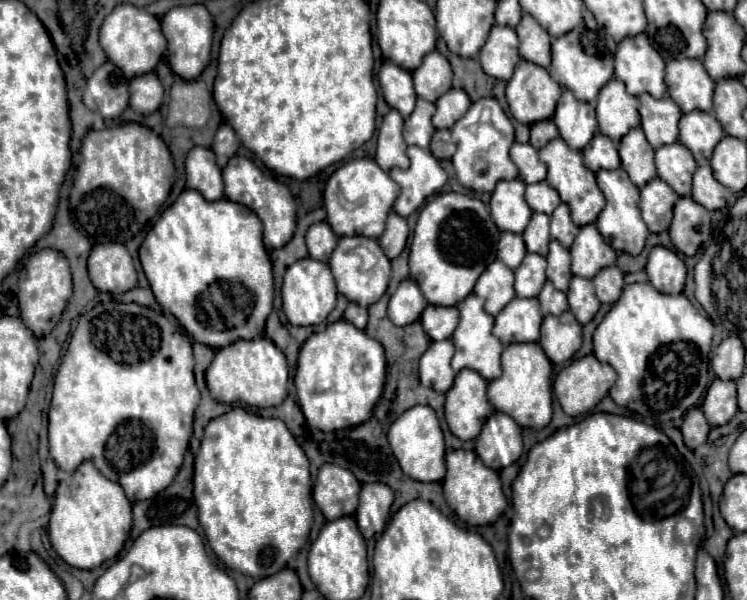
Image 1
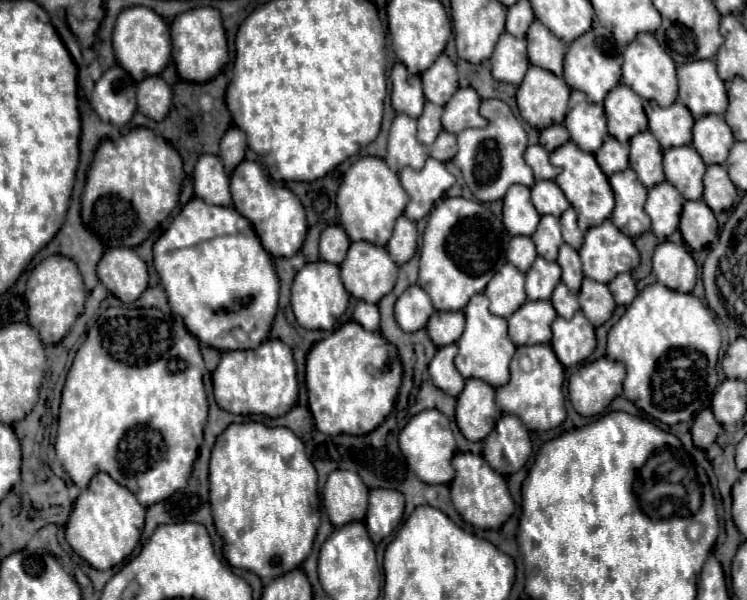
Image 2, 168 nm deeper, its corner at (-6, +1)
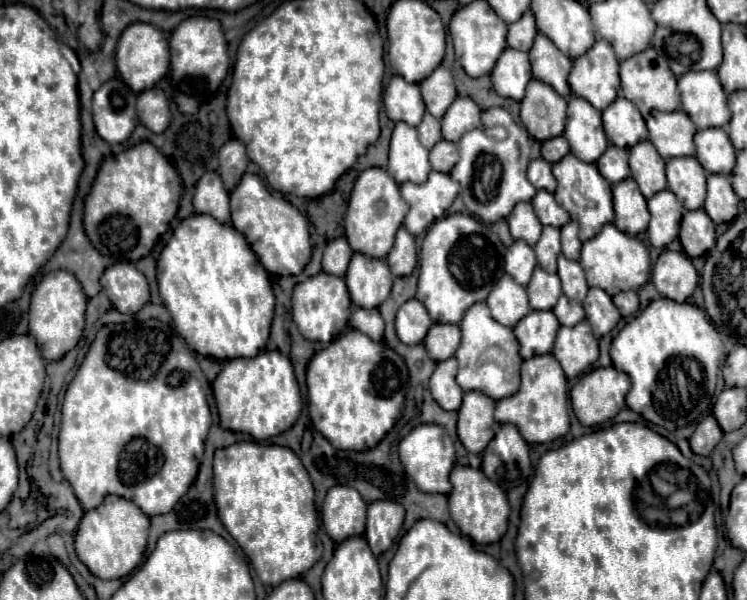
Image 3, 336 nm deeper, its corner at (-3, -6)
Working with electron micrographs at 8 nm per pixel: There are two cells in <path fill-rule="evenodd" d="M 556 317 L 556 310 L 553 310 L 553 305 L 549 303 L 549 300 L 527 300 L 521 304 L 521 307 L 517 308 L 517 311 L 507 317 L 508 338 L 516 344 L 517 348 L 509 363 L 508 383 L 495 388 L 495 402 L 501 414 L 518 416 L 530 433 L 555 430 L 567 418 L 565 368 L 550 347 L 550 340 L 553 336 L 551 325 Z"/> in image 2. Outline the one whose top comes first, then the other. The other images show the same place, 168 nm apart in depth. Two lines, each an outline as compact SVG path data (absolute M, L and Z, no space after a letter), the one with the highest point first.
M527 300L507 317L508 338L516 346L550 344L551 325L556 317L549 300Z
M550 344L517 346L509 363L508 383L495 388L498 410L518 416L530 433L557 429L567 418L564 369Z

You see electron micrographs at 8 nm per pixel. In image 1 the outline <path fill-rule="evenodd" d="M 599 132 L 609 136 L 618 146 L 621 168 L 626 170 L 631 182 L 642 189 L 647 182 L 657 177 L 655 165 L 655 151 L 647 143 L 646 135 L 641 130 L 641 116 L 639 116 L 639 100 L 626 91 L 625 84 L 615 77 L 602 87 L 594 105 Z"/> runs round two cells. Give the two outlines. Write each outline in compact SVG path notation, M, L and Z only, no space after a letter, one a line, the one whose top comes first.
M615 77L602 87L594 105L597 116L599 132L609 136L615 145L619 145L622 137L632 128L641 127L641 116L639 116L639 100L626 91L625 84Z
M641 127L632 128L622 137L618 145L621 168L626 170L631 182L642 189L647 182L657 177L655 151L647 143Z

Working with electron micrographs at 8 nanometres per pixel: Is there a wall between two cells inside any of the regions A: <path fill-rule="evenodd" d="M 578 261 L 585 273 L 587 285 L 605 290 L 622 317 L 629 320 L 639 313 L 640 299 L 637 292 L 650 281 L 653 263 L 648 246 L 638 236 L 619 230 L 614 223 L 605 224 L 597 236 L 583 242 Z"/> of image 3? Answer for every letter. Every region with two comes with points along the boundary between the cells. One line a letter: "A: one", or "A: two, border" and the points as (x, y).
A: two, border (637, 291), (629, 289), (621, 291), (612, 297)

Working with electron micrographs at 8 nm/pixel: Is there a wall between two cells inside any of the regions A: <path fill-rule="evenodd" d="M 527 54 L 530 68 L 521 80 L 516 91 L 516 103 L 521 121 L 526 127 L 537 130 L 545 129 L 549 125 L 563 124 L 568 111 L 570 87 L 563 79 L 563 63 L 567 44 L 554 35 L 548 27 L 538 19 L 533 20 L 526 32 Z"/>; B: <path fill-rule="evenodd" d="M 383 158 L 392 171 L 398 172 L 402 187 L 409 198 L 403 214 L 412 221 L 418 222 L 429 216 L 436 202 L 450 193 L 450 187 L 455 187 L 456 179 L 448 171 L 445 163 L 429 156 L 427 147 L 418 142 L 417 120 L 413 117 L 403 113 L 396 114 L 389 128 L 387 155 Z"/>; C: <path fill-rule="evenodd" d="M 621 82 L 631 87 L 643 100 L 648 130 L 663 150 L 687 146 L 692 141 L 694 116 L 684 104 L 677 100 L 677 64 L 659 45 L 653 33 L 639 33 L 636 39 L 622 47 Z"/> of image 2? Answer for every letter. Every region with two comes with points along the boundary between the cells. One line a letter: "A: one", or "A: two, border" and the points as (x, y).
A: two, border (530, 64), (541, 66), (556, 75), (562, 76)
B: two, border (429, 156), (424, 160), (422, 167), (414, 169), (407, 165), (398, 172)
C: two, border (643, 100), (653, 99), (662, 106), (677, 100)

